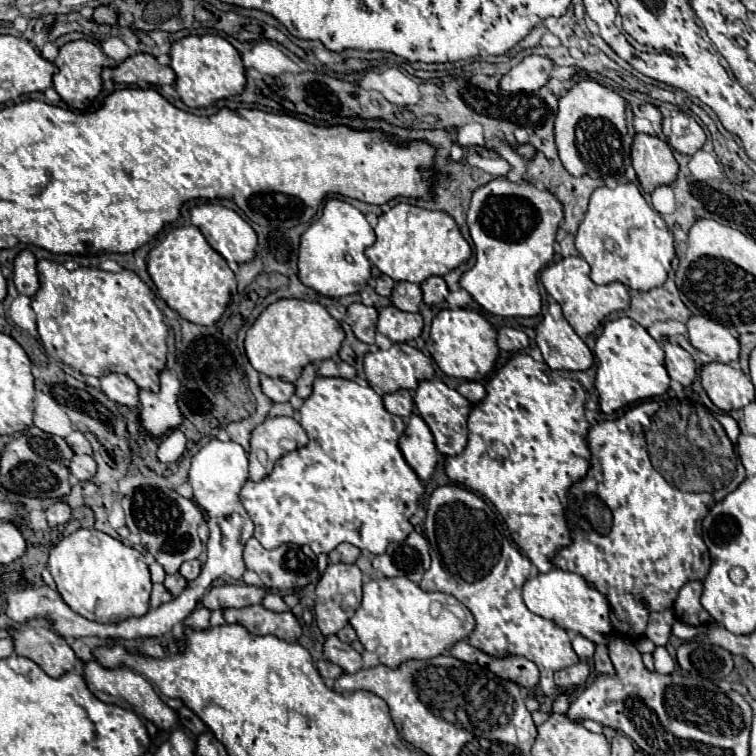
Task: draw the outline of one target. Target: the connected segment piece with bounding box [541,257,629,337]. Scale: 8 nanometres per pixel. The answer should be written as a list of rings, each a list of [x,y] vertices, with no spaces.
[[[565,257],[557,263],[547,265],[541,271],[541,283],[545,285],[547,293],[563,307],[565,319],[579,337],[587,337],[589,333],[593,333],[609,313],[629,307],[629,289],[625,295],[623,283],[609,283],[609,285],[593,283],[589,277],[589,265],[581,257]]]

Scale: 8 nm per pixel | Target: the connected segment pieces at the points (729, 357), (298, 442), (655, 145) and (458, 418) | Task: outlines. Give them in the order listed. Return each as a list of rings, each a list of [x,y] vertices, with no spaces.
[[[691,317],[687,321],[689,341],[717,363],[735,363],[739,359],[739,341],[717,321],[707,317]]]
[[[267,417],[251,433],[249,473],[251,481],[261,481],[273,471],[279,457],[307,445],[307,433],[293,417]]]
[[[641,133],[635,135],[631,157],[637,179],[647,193],[661,185],[673,185],[673,181],[677,179],[679,163],[675,161],[671,147],[659,137]]]
[[[421,381],[415,391],[415,407],[419,409],[423,421],[429,425],[435,437],[435,445],[443,455],[455,455],[463,451],[467,443],[467,415],[471,403],[461,393],[449,389],[443,381]]]

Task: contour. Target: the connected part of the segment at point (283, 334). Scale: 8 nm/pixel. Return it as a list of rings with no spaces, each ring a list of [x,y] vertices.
[[[281,299],[269,305],[251,325],[245,337],[245,353],[259,373],[295,383],[307,363],[337,357],[343,339],[345,331],[341,323],[335,321],[323,305],[301,299]]]

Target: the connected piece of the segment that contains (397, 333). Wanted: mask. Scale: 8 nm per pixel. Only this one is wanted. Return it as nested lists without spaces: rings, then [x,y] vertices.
[[[389,305],[379,311],[377,331],[389,337],[393,343],[397,341],[411,341],[421,335],[423,317],[419,313],[405,313],[395,305]]]

